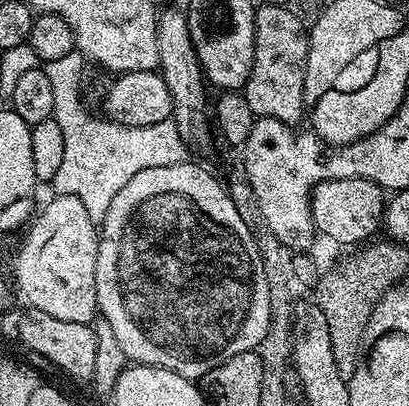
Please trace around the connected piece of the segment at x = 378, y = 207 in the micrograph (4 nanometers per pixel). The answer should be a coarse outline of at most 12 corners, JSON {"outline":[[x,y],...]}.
{"outline":[[369,179],[311,191],[316,230],[358,246],[380,232],[385,191]]}

